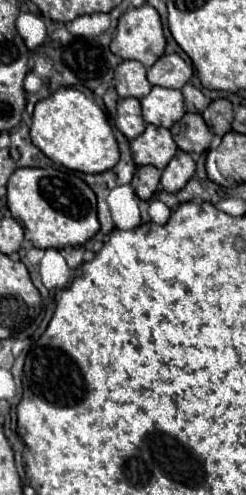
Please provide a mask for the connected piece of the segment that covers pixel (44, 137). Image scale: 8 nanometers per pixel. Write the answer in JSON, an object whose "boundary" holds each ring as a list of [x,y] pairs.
{"boundary":[[[83,85],[61,87],[35,105],[31,141],[53,163],[81,173],[103,173],[119,161],[119,149],[107,117],[105,103]]]}

